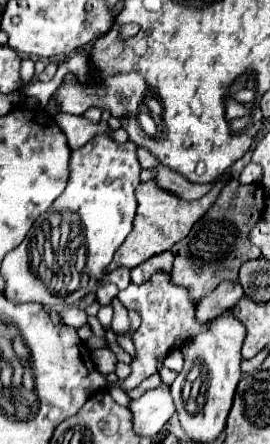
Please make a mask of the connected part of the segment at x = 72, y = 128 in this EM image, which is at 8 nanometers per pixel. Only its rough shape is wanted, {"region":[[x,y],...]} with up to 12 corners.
{"region":[[58,113],[70,149],[80,149],[102,131],[128,141],[124,129],[110,129],[106,121],[92,123],[84,117]]}

